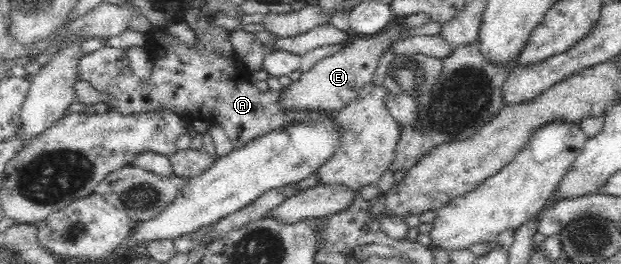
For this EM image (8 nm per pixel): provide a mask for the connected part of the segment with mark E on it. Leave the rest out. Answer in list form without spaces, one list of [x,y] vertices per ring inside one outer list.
[[[395,21],[382,33],[375,36],[357,37],[351,45],[342,47],[338,53],[316,62],[308,71],[302,72],[299,79],[293,81],[280,92],[278,104],[282,110],[309,110],[339,112],[357,93],[370,82],[372,73],[379,63],[382,53],[388,50],[388,45],[398,37],[403,27],[400,21]]]

